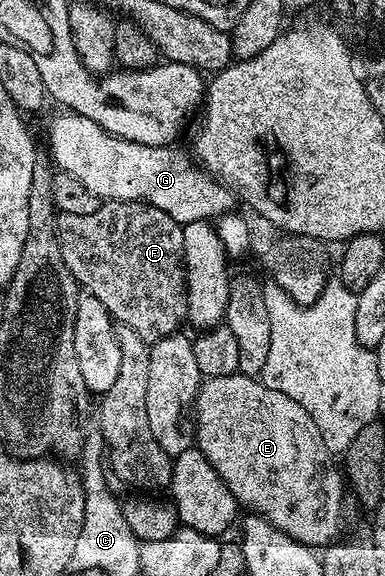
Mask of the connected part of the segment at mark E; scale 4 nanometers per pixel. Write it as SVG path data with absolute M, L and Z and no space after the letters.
M239 373L205 380L194 407L198 413L194 435L197 450L214 465L239 506L248 507L249 512L263 516L280 531L310 548L322 549L337 540L344 519L346 483L337 468L328 470L330 452L306 409L257 378Z

